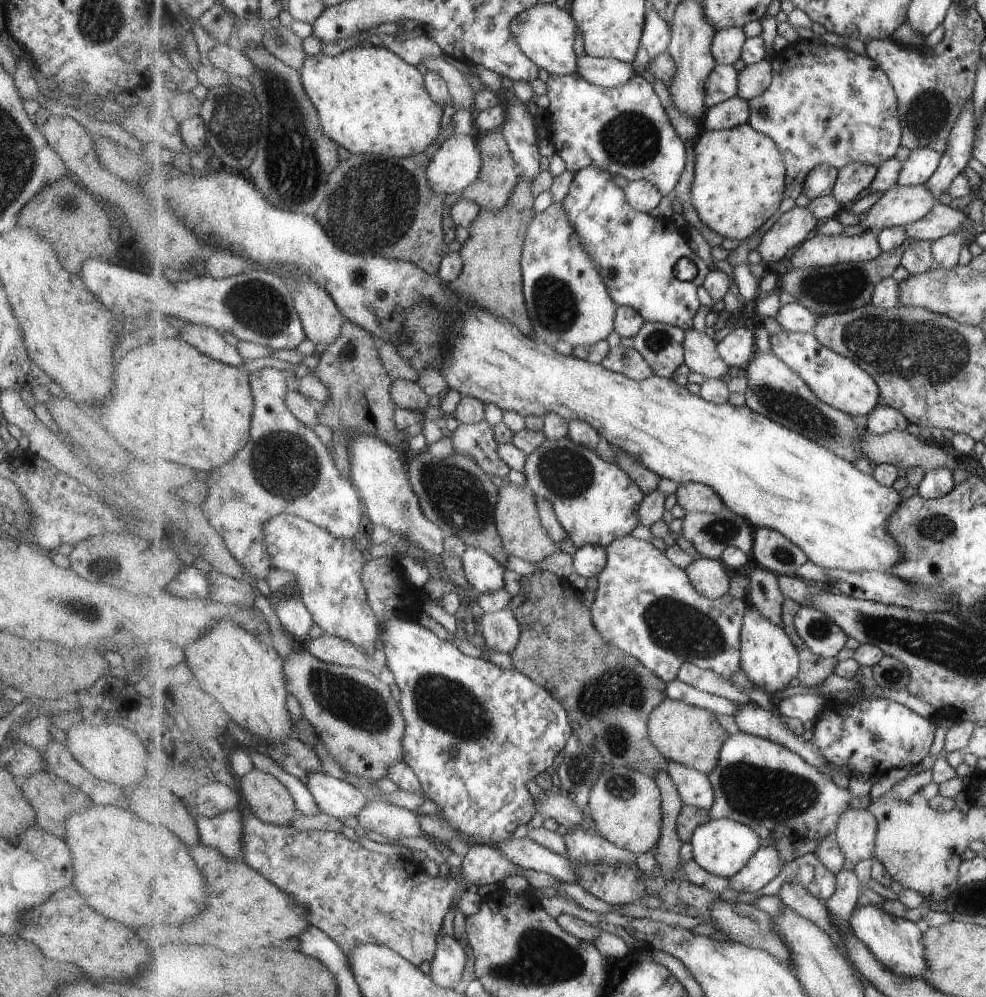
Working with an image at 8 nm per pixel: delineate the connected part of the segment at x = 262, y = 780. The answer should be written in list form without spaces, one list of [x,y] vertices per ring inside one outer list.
[[[253,768],[241,779],[237,787],[247,806],[263,822],[274,825],[288,825],[297,818],[295,800],[287,786],[265,772]]]

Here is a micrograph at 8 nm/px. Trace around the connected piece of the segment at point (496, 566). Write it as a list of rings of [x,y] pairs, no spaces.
[[[468,547],[462,556],[462,566],[468,582],[480,593],[497,592],[505,588],[505,567],[493,555],[477,547]]]

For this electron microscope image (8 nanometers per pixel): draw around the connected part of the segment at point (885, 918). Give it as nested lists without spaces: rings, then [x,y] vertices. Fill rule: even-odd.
[[[870,903],[856,907],[848,922],[852,931],[888,969],[906,977],[924,978],[925,969],[928,969],[928,959],[923,941],[925,927],[922,924],[896,917],[878,904]]]

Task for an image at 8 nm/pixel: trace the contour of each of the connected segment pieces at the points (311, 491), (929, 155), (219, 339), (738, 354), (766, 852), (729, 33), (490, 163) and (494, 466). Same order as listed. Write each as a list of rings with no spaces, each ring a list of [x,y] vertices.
[[[271,367],[250,374],[256,402],[251,440],[237,452],[235,458],[209,472],[205,482],[210,491],[201,504],[203,512],[214,526],[214,532],[225,539],[233,556],[257,581],[266,582],[269,574],[277,569],[272,563],[272,554],[266,545],[264,531],[273,517],[283,513],[297,515],[328,530],[335,538],[344,539],[358,539],[357,532],[363,520],[363,501],[355,490],[355,484],[344,477],[323,440],[287,406],[285,397],[291,389],[287,378],[286,372]]]
[[[919,147],[910,151],[904,160],[898,184],[903,186],[925,185],[939,168],[942,154],[929,147]]]
[[[189,323],[186,327],[180,327],[179,337],[198,348],[203,354],[246,371],[239,350],[236,346],[227,343],[221,331],[205,325]]]
[[[739,325],[718,342],[722,359],[735,371],[753,360],[758,353],[754,330]]]
[[[773,846],[761,847],[748,865],[730,878],[730,888],[740,893],[758,893],[778,877],[785,863]]]
[[[728,27],[717,31],[714,38],[713,51],[718,64],[734,65],[741,59],[747,39],[743,27]]]
[[[501,130],[479,133],[476,140],[482,158],[481,172],[478,174],[478,177],[465,188],[461,197],[477,202],[477,204],[482,206],[482,209],[496,213],[498,210],[504,209],[515,185],[518,183],[519,167],[510,151],[509,143]]]
[[[483,419],[478,423],[461,423],[451,437],[459,452],[477,455],[482,467],[488,473],[502,479],[512,471],[499,454],[500,442],[496,439],[494,426],[487,420]]]

